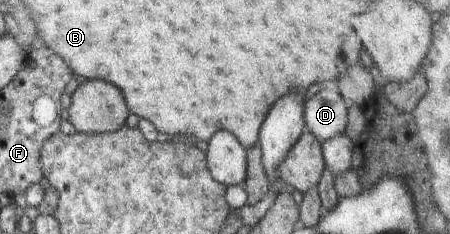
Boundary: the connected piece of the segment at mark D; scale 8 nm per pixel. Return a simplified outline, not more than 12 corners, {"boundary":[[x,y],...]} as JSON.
{"boundary":[[334,87],[303,104],[321,144],[345,132],[348,105]]}

